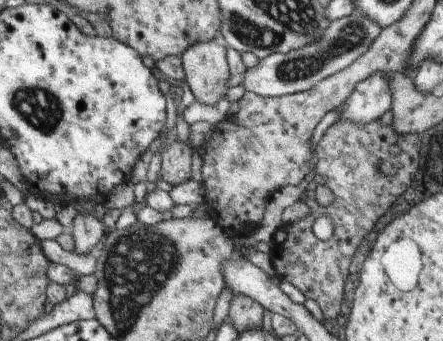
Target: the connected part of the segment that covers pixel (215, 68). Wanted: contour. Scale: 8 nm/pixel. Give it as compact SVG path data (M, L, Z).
M219 36L197 41L181 51L184 79L195 101L215 105L227 94L226 47Z

